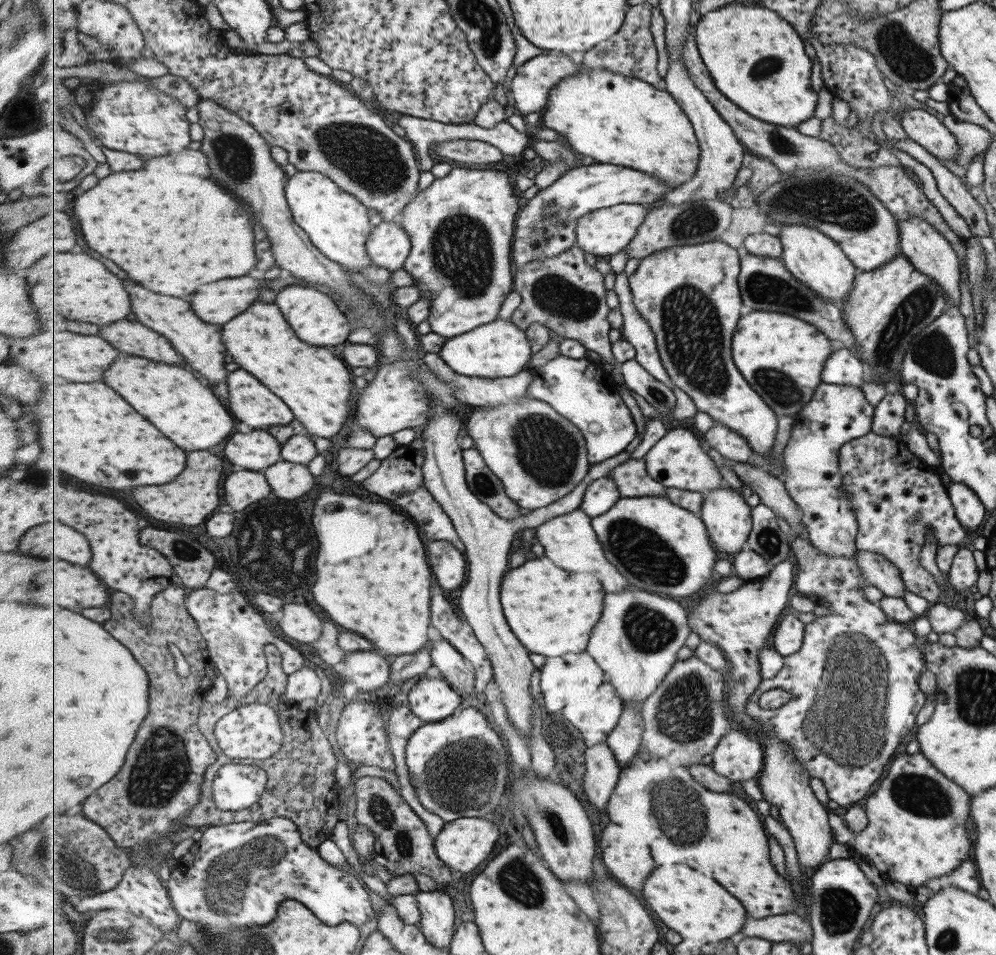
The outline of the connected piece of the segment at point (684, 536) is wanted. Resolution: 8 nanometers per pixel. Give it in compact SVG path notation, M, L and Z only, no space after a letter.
M667 496L621 497L609 512L592 517L595 532L606 552L607 560L627 576L635 589L657 594L671 594L671 598L691 598L689 594L703 592L709 584L717 581L715 566L715 548L701 516L675 504Z

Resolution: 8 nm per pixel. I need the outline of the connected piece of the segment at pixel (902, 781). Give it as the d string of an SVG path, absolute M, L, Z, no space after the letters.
M919 752L911 755L901 753L892 759L887 776L879 782L875 792L866 796L863 810L867 824L863 830L851 832L842 818L829 809L827 815L831 816L831 828L835 828L838 844L846 845L851 852L869 859L884 880L901 882L912 890L924 885L929 877L946 875L958 867L962 860L972 858L973 836L965 828L966 822L971 820L968 816L970 796L957 784L943 777Z

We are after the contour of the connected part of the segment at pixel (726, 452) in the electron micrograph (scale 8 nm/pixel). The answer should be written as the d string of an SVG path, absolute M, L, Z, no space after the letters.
M715 422L701 437L707 447L717 449L728 460L741 463L751 462L755 453L742 434L721 423Z

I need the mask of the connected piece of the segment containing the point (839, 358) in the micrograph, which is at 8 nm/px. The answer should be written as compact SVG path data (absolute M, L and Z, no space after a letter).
M835 342L832 354L822 370L821 380L827 384L843 384L859 387L864 381L863 362L850 350L838 346Z

